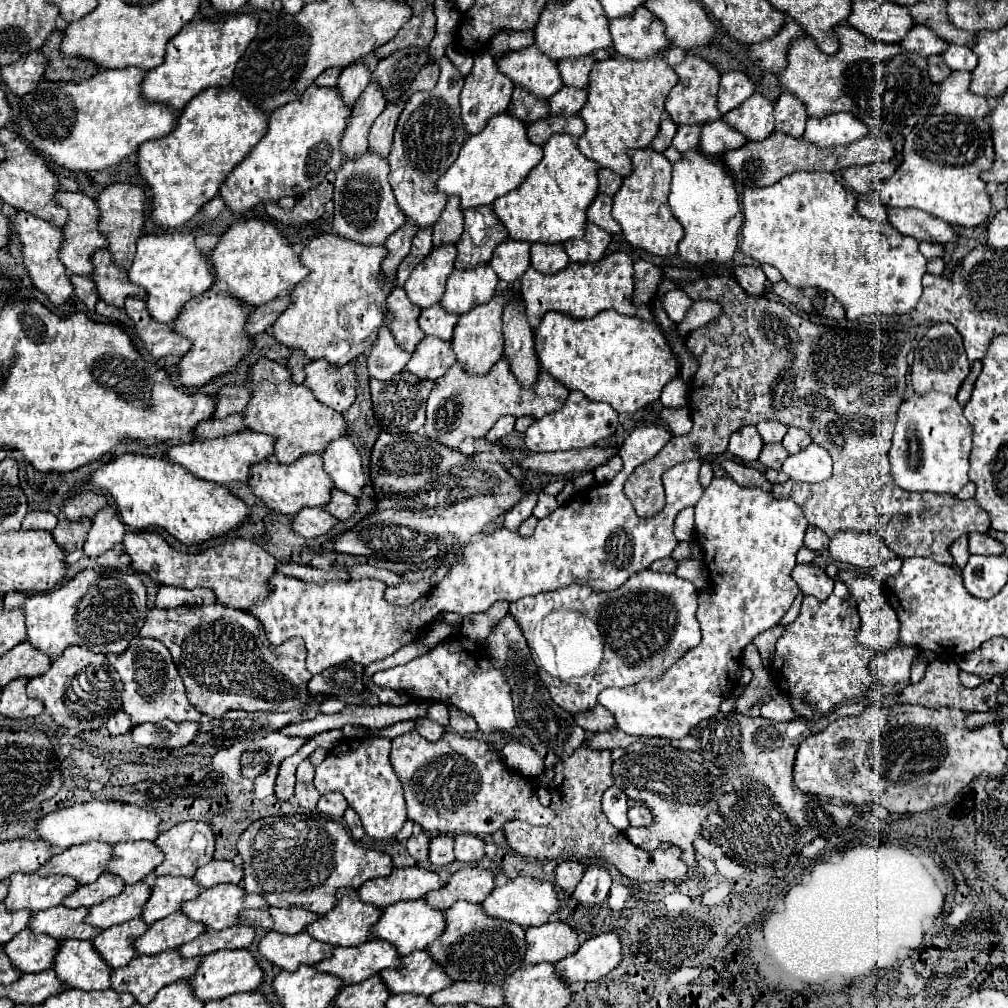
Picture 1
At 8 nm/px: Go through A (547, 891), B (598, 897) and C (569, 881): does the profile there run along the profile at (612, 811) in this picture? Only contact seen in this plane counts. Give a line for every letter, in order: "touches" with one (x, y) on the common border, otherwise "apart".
A: apart
B: apart
C: apart

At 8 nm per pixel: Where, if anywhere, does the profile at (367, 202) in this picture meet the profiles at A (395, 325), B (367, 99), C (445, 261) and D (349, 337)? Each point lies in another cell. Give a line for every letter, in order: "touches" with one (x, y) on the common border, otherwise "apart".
A: apart
B: touches (357, 158)
C: apart
D: touches (356, 241)

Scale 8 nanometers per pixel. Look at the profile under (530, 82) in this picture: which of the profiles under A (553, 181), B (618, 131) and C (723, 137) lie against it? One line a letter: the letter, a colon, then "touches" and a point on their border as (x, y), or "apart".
A: apart
B: apart
C: apart

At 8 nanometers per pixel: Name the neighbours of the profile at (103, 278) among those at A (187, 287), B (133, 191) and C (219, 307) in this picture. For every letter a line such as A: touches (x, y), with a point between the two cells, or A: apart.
A: touches (135, 284)
B: touches (113, 260)
C: apart

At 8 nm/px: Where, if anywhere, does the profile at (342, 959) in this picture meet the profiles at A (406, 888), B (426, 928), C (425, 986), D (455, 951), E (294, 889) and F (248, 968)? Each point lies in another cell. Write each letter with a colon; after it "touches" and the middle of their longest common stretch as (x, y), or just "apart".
A: apart
B: touches (389, 943)
C: touches (391, 968)
D: apart
E: apart
F: apart

